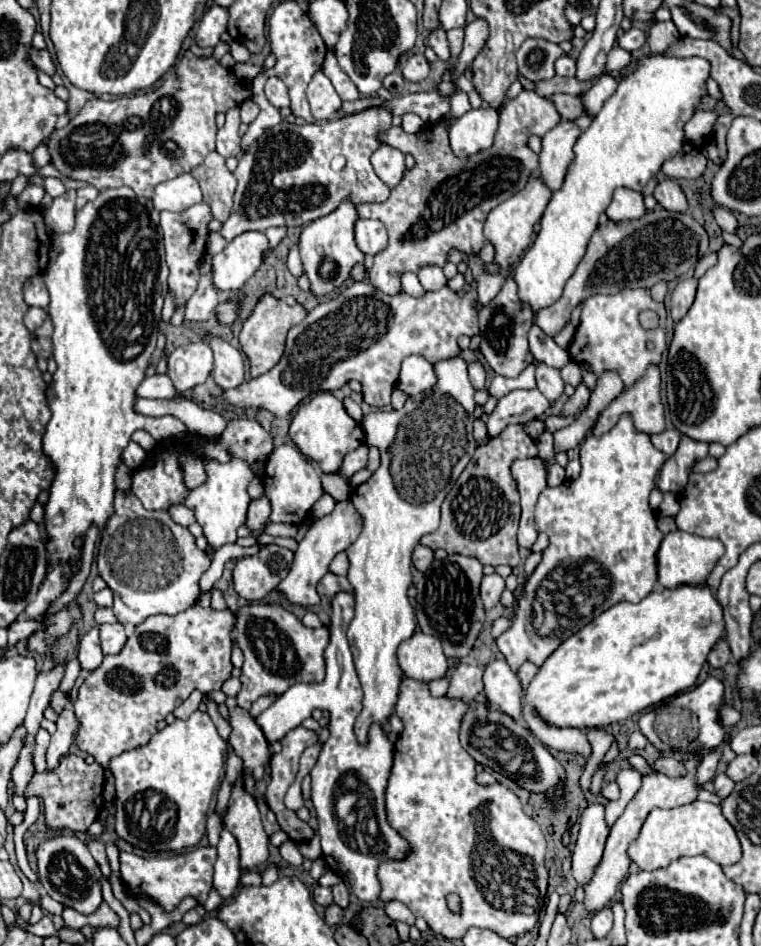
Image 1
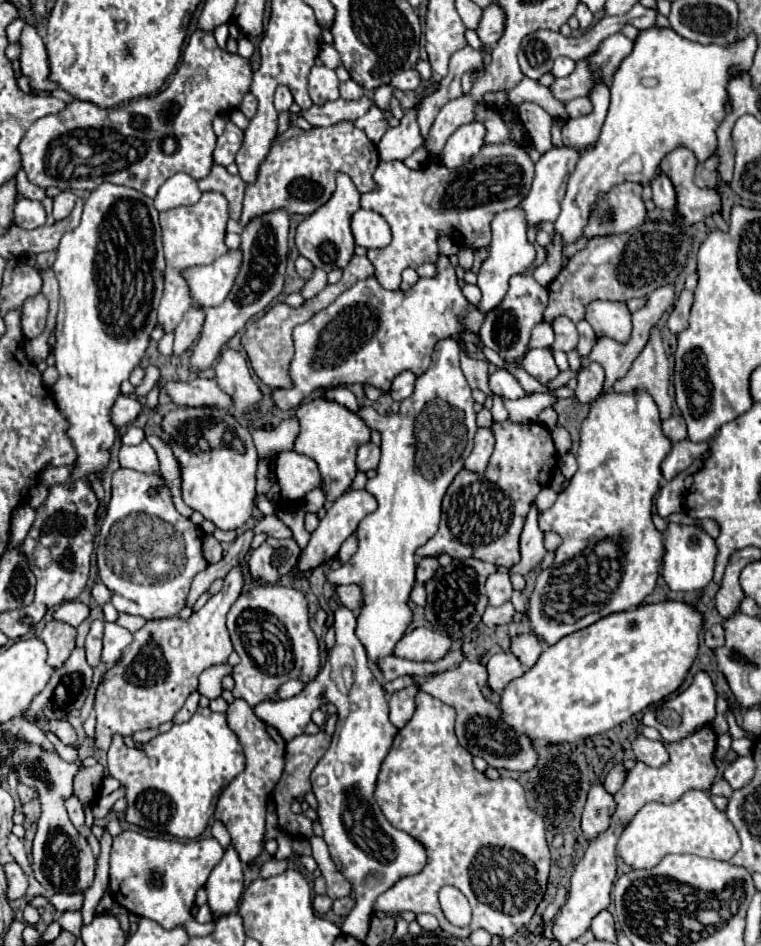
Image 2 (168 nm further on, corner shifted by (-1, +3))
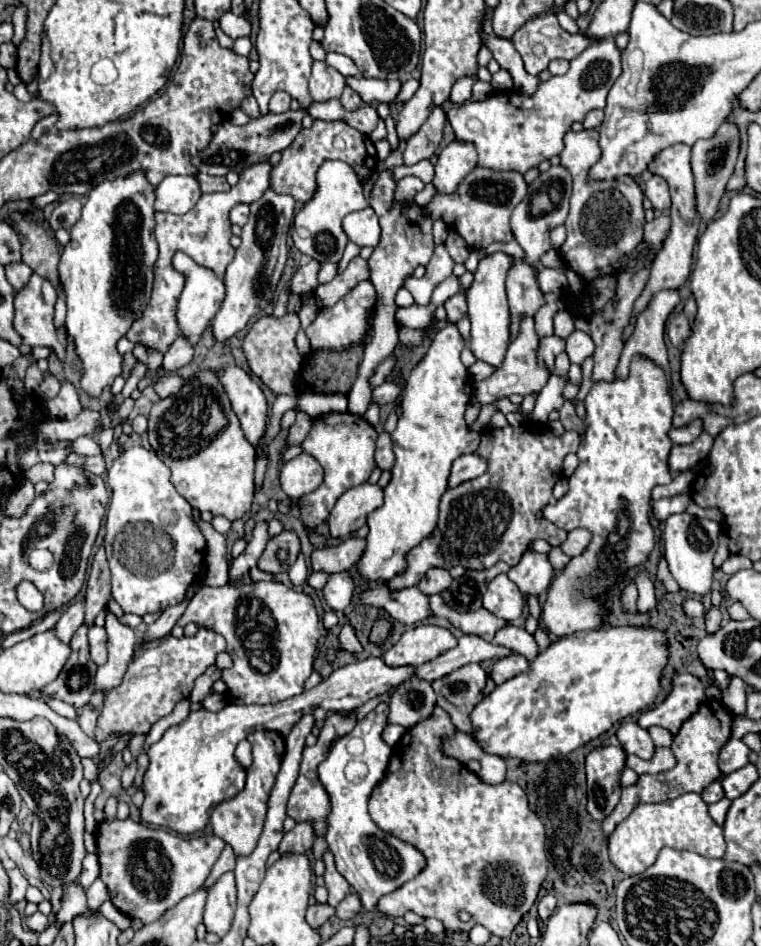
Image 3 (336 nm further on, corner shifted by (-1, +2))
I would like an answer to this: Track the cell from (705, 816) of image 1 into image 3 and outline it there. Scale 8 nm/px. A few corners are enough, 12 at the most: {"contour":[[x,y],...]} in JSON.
{"contour":[[698,793],[638,805],[608,837],[624,875],[662,847],[720,859],[722,827]]}

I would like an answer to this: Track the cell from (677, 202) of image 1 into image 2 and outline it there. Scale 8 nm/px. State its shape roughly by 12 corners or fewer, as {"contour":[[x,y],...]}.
{"contour":[[666,174],[652,180],[652,200],[660,210],[676,208],[676,192]]}

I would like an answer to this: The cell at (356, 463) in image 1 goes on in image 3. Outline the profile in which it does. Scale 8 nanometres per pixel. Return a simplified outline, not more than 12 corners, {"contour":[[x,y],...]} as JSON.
{"contour":[[388,433],[376,441],[376,465],[390,469],[394,463],[392,441]]}

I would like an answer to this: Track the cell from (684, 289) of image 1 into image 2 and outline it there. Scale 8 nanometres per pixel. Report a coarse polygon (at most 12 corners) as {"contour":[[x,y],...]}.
{"contour":[[684,290],[668,318],[672,334],[688,328],[692,292]]}

